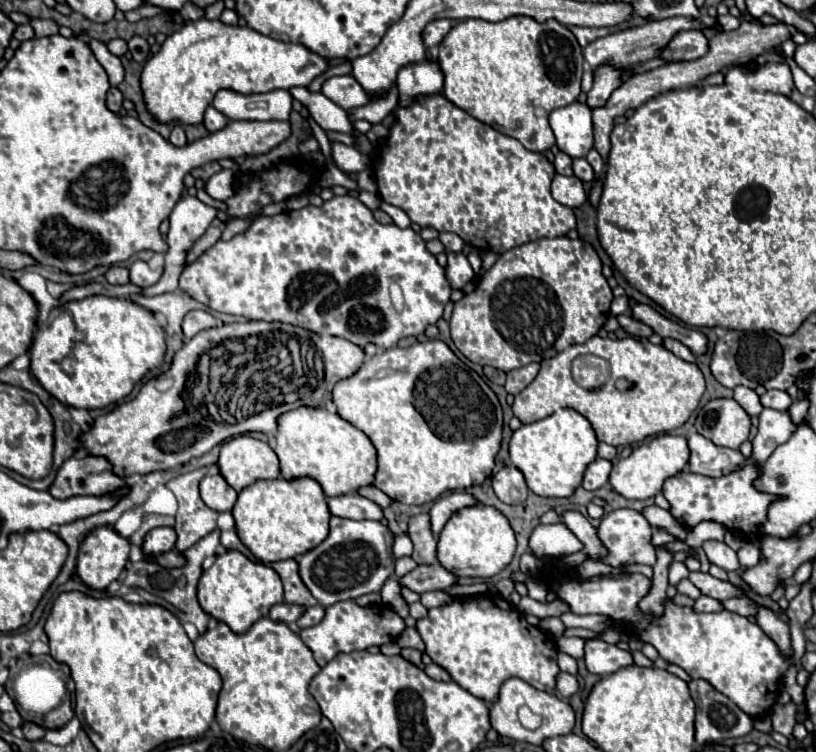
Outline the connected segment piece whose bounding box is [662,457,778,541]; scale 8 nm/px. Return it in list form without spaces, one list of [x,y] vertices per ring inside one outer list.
[[[748,457],[744,467],[732,471],[730,475],[722,475],[718,479],[710,479],[706,475],[694,475],[692,471],[680,471],[678,475],[664,481],[664,497],[670,503],[670,515],[686,529],[696,527],[702,521],[716,521],[724,525],[728,531],[742,533],[748,541],[756,541],[762,537],[760,525],[766,523],[766,511],[778,495],[770,495],[758,491],[754,487],[754,479],[758,479],[760,465]]]

